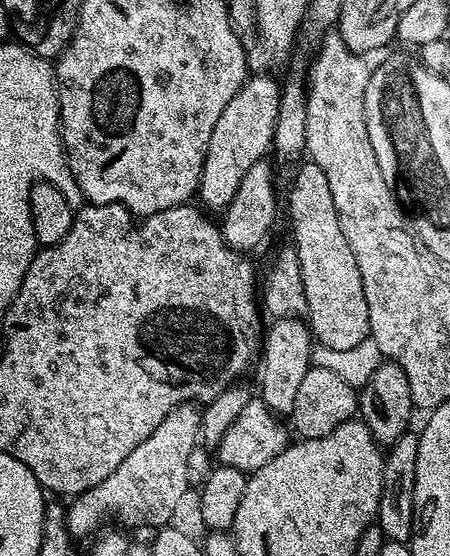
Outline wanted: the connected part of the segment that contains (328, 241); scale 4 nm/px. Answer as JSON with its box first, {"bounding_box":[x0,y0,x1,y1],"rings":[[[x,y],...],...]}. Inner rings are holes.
{"bounding_box":[288,161,370,349],"rings":[[[304,161],[295,168],[294,174],[288,191],[288,215],[292,218],[291,242],[298,253],[302,281],[306,285],[306,322],[319,346],[354,349],[354,345],[369,338],[370,329],[370,309],[366,309],[358,261],[354,261],[350,241],[346,241],[346,233],[342,233],[326,173],[322,173],[316,163]]]}

